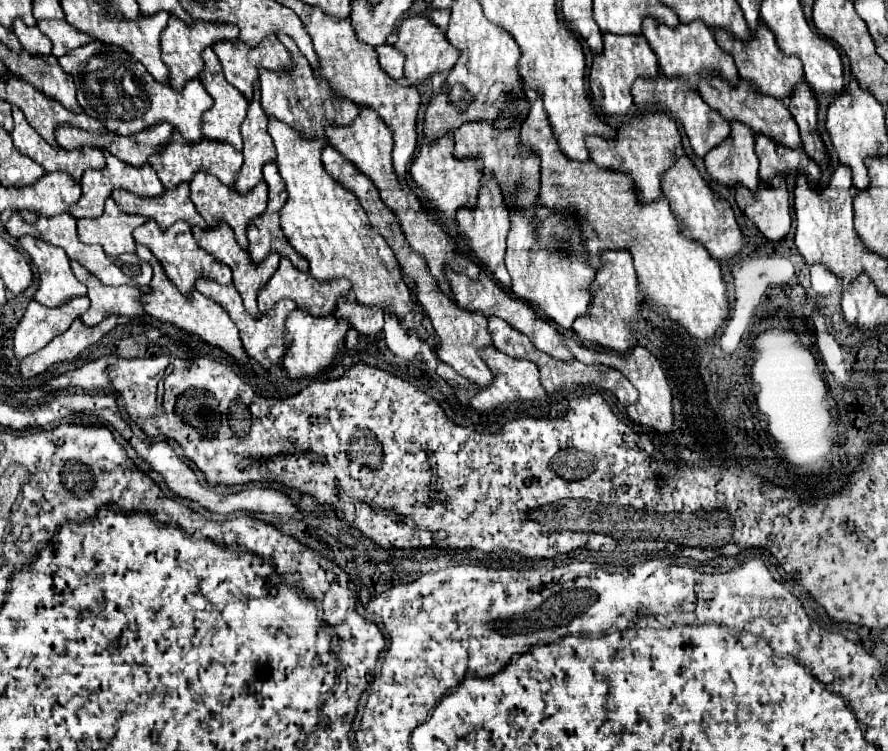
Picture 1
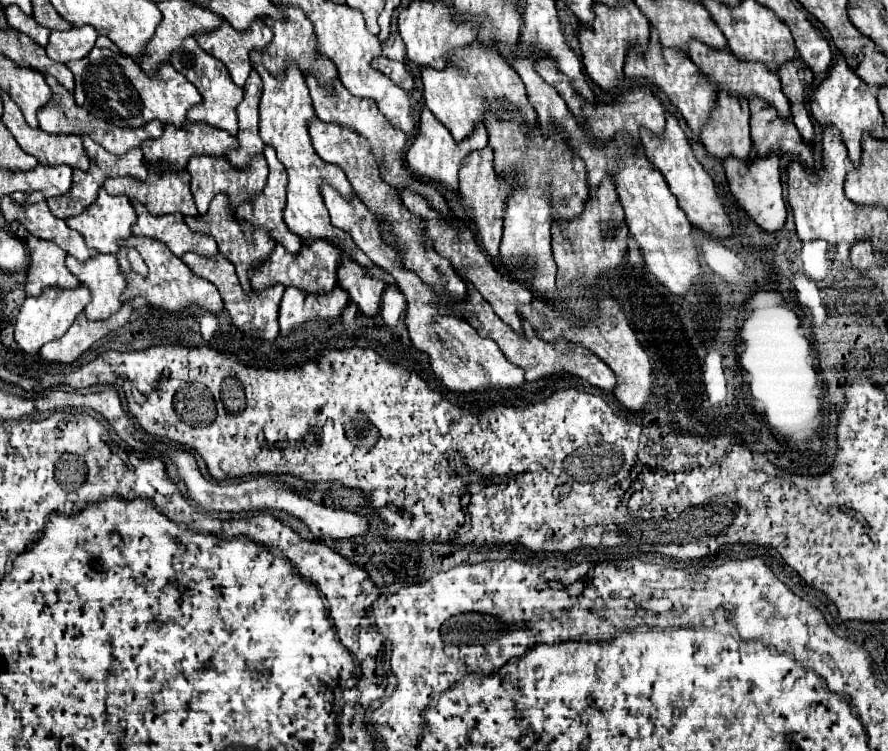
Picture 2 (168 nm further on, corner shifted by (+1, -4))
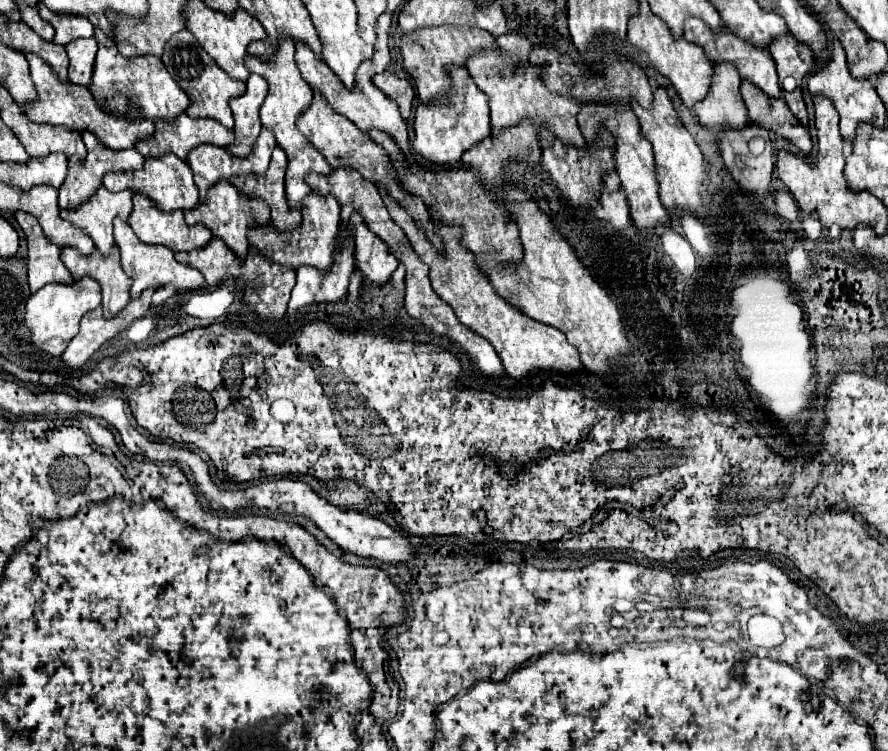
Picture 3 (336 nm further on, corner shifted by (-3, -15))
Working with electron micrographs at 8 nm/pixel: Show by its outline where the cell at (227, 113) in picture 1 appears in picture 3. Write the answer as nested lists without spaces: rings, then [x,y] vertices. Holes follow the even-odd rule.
[[[184,28],[182,32],[176,32],[170,38],[170,44],[166,44],[166,52],[162,54],[162,62],[168,74],[188,94],[190,106],[186,114],[190,118],[212,118],[224,124],[226,128],[234,128],[234,118],[232,118],[228,100],[234,96],[242,96],[246,92],[246,82],[238,82],[232,76],[228,76],[224,70],[220,70],[214,64],[214,60],[204,52],[204,48],[198,44],[198,40],[194,40],[194,34],[188,28]]]

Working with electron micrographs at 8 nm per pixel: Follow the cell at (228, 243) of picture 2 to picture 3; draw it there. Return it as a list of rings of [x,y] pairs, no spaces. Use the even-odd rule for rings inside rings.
[[[218,180],[218,184],[214,184],[214,188],[210,188],[210,192],[206,194],[204,202],[198,202],[198,208],[190,208],[190,212],[184,212],[186,224],[206,224],[214,236],[222,238],[226,242],[226,246],[236,252],[236,256],[244,258],[248,252],[248,238],[246,232],[248,228],[254,224],[256,226],[268,226],[270,224],[270,208],[264,200],[258,198],[250,198],[250,196],[242,196],[242,192],[238,192],[228,180]]]

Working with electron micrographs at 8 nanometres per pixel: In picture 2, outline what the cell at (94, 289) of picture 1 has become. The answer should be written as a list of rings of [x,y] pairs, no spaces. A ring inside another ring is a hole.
[[[68,255],[66,267],[82,285],[90,289],[92,301],[84,309],[86,317],[100,321],[122,307],[120,295],[126,289],[126,279],[122,277],[114,255],[96,255],[86,263],[74,261],[74,257]]]

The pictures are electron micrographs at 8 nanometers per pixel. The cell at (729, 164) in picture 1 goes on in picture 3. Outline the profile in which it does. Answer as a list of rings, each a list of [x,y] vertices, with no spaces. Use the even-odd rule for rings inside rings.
[[[714,64],[714,78],[706,100],[694,104],[700,124],[718,134],[720,128],[744,128],[748,110],[740,96],[740,76],[734,64]]]

